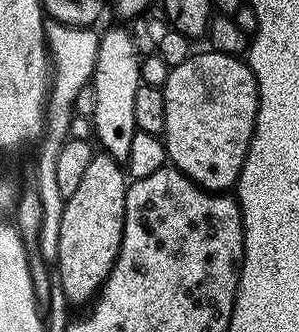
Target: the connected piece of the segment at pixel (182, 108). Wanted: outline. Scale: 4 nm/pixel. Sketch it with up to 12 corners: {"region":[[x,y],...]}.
{"region":[[205,49],[161,92],[168,162],[236,188],[257,120],[248,62]]}

